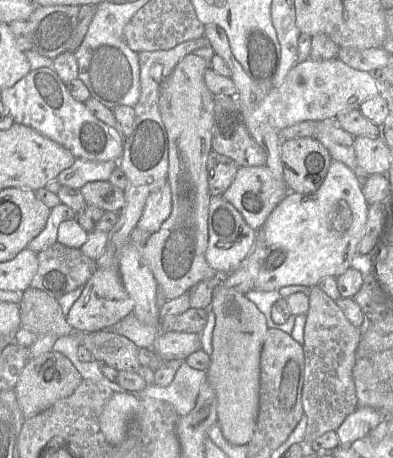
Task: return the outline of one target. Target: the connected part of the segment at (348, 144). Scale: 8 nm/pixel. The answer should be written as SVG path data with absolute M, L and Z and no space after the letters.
M322 120L317 122L315 138L328 150L331 159L342 161L362 181L363 174L356 160L354 137L341 128L335 120Z

